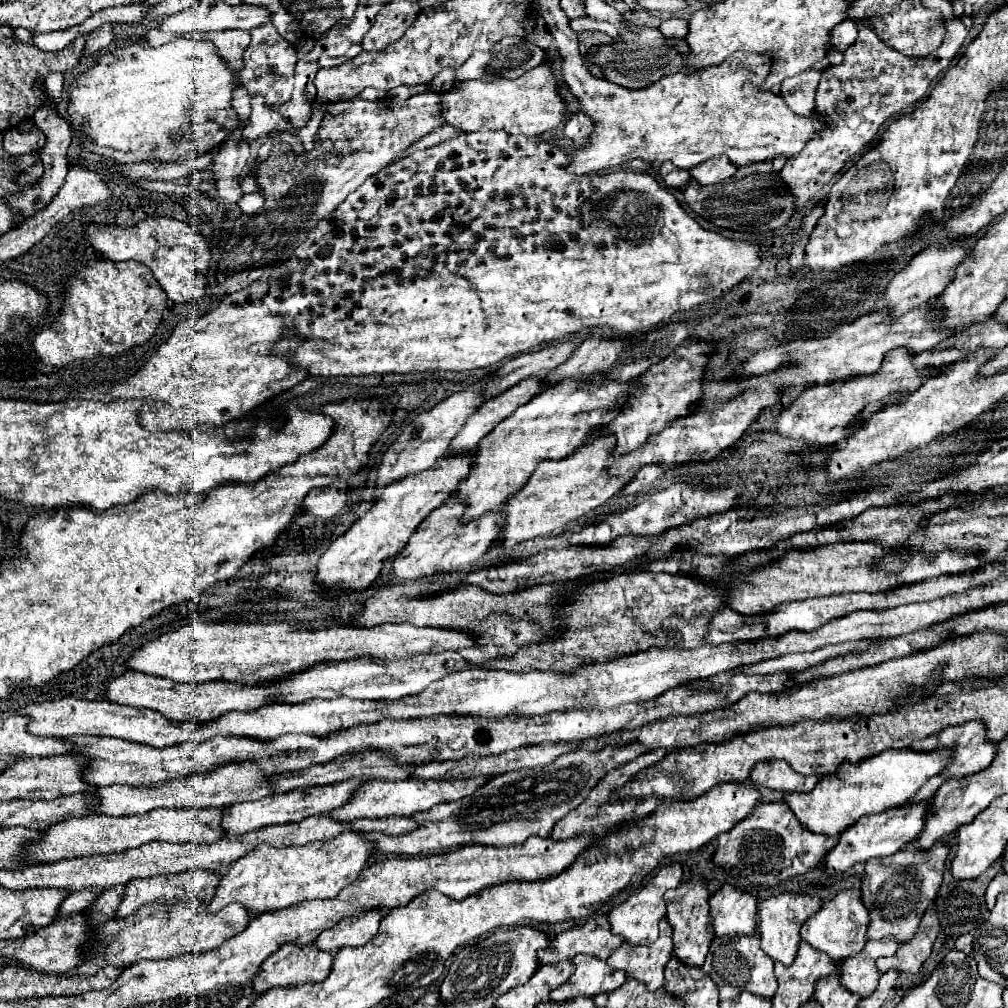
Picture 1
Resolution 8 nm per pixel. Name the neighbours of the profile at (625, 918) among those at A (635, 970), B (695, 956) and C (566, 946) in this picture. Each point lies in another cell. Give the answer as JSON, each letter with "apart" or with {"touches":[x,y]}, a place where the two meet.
{"A":{"touches":[646,943]},"B":{"touches":[665,899]},"C":{"touches":[612,930]}}

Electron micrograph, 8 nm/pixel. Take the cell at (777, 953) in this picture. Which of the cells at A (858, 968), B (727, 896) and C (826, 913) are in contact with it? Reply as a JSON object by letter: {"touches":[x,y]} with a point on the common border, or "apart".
{"A":"apart","B":{"touches":[757,917]},"C":{"touches":[806,920]}}

